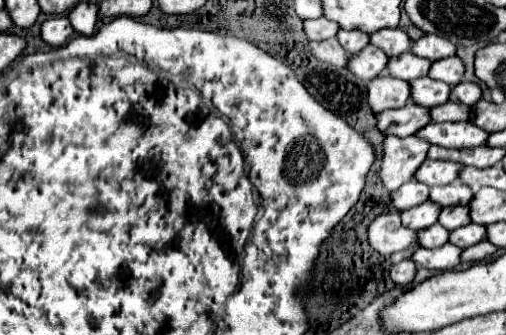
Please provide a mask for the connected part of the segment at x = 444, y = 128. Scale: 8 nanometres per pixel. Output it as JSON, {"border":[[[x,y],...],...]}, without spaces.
{"border":[[[466,121],[466,123],[428,123],[420,131],[416,131],[416,137],[440,147],[470,149],[486,145],[490,135],[484,129]]]}

